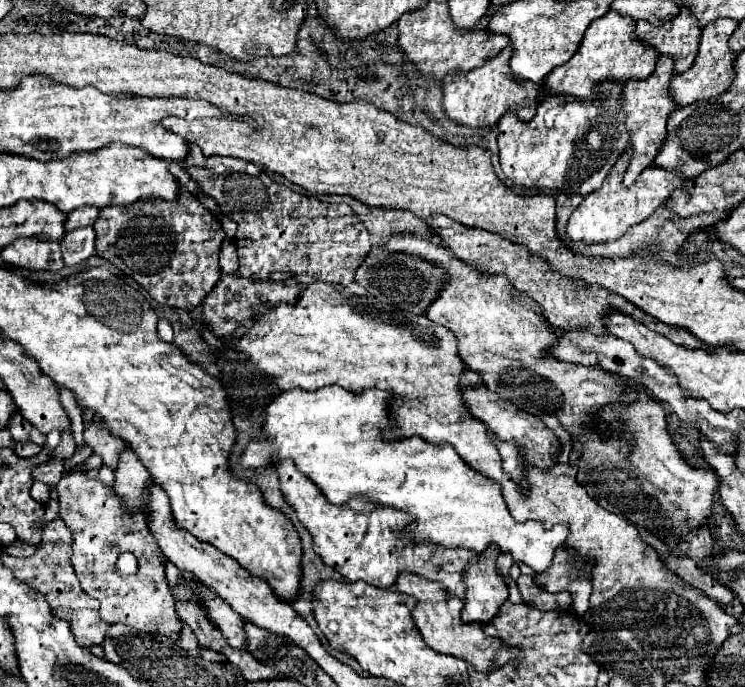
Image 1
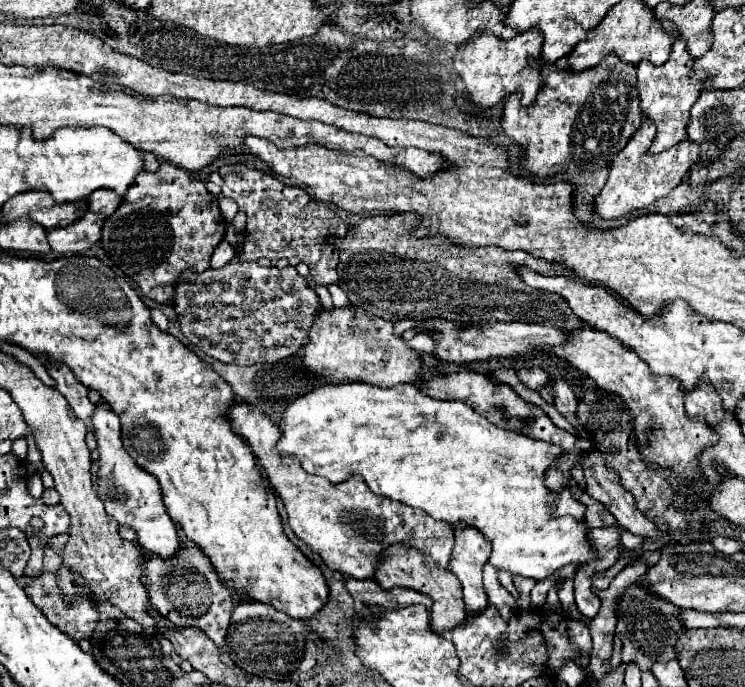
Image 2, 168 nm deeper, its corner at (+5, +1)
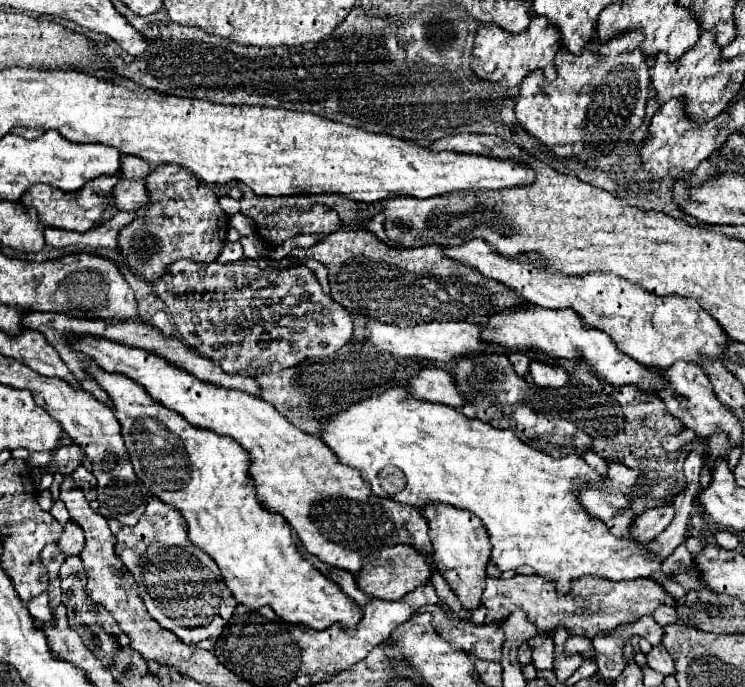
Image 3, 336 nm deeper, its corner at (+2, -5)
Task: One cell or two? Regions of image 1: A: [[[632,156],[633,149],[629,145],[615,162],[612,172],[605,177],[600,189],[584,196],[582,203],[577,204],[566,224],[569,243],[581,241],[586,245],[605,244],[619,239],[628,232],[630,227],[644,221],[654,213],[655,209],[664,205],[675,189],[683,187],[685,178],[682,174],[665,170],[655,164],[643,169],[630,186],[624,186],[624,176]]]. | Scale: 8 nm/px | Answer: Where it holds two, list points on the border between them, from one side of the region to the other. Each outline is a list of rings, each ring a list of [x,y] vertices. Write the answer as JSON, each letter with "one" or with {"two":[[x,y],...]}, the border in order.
{"A":"one"}

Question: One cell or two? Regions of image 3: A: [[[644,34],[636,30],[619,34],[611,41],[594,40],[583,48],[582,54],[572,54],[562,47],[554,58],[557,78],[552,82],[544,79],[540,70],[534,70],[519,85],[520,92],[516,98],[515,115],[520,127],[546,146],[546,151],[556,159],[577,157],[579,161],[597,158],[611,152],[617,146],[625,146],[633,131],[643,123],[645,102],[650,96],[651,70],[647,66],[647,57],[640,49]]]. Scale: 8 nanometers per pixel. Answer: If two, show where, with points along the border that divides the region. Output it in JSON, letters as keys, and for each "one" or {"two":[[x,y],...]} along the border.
{"A":"one"}

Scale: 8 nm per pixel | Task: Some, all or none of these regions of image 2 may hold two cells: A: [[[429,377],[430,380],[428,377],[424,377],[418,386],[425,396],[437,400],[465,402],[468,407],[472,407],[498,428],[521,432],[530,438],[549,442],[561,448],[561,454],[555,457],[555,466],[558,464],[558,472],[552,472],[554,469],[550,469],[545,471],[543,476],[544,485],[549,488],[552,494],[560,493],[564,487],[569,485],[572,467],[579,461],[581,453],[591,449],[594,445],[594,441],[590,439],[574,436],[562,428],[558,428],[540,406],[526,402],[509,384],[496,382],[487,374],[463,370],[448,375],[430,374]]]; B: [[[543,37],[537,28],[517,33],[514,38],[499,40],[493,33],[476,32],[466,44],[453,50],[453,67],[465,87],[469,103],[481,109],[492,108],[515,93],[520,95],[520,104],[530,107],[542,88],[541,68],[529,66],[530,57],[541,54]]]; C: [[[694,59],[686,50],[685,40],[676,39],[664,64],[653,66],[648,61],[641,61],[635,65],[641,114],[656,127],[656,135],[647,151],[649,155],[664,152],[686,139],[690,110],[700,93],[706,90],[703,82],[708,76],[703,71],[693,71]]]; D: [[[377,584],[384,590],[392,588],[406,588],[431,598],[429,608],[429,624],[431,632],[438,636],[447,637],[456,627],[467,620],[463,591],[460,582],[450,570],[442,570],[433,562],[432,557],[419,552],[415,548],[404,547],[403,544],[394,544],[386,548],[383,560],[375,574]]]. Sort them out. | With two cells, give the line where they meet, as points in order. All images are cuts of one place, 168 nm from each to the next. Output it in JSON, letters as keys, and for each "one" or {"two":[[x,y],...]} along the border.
{"A":"one","B":"one","C":"one","D":"one"}

